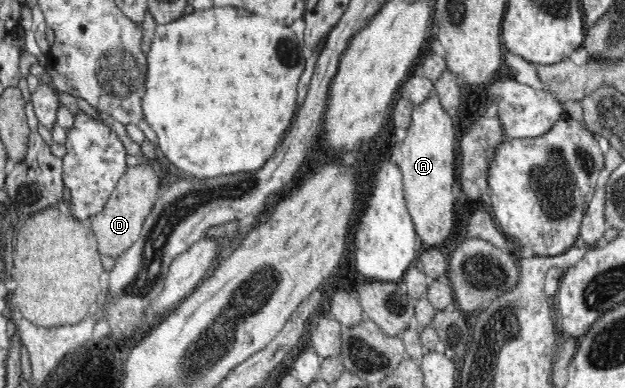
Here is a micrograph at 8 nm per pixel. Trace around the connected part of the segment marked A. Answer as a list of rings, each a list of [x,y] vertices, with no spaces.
[[[431,92],[430,96],[418,107],[413,107],[411,113],[411,125],[406,131],[405,140],[402,144],[397,145],[391,159],[398,165],[398,168],[403,174],[404,198],[410,213],[412,222],[414,223],[415,232],[419,235],[421,244],[427,250],[432,248],[450,247],[450,239],[455,230],[455,211],[453,210],[453,203],[456,200],[456,190],[458,188],[457,173],[457,154],[458,149],[458,135],[460,131],[452,118],[442,108],[440,99]]]

